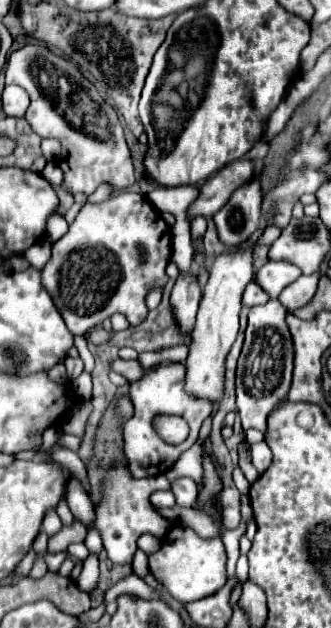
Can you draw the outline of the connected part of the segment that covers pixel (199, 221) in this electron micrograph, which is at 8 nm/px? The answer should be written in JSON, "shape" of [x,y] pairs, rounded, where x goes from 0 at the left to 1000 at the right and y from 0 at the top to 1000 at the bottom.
{"shape":[[[592,346],[580,350],[574,360],[580,382],[610,381],[625,363],[625,350],[616,346]]]}

